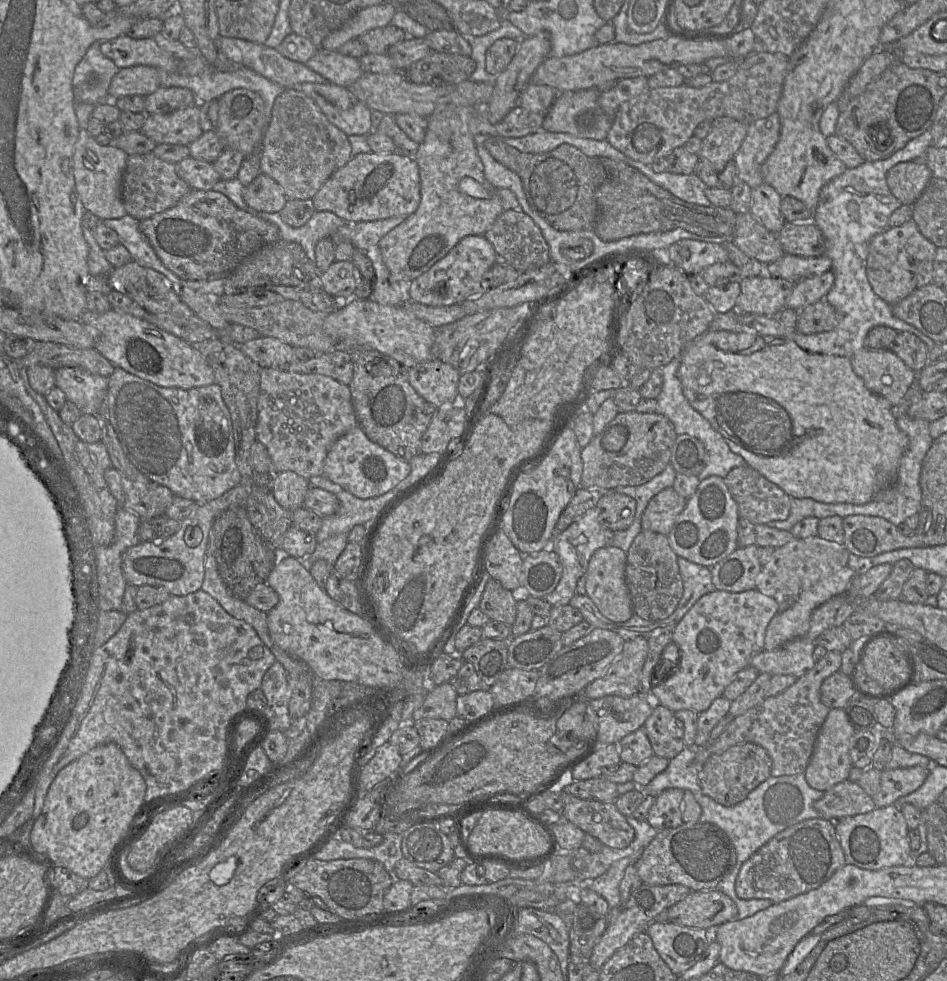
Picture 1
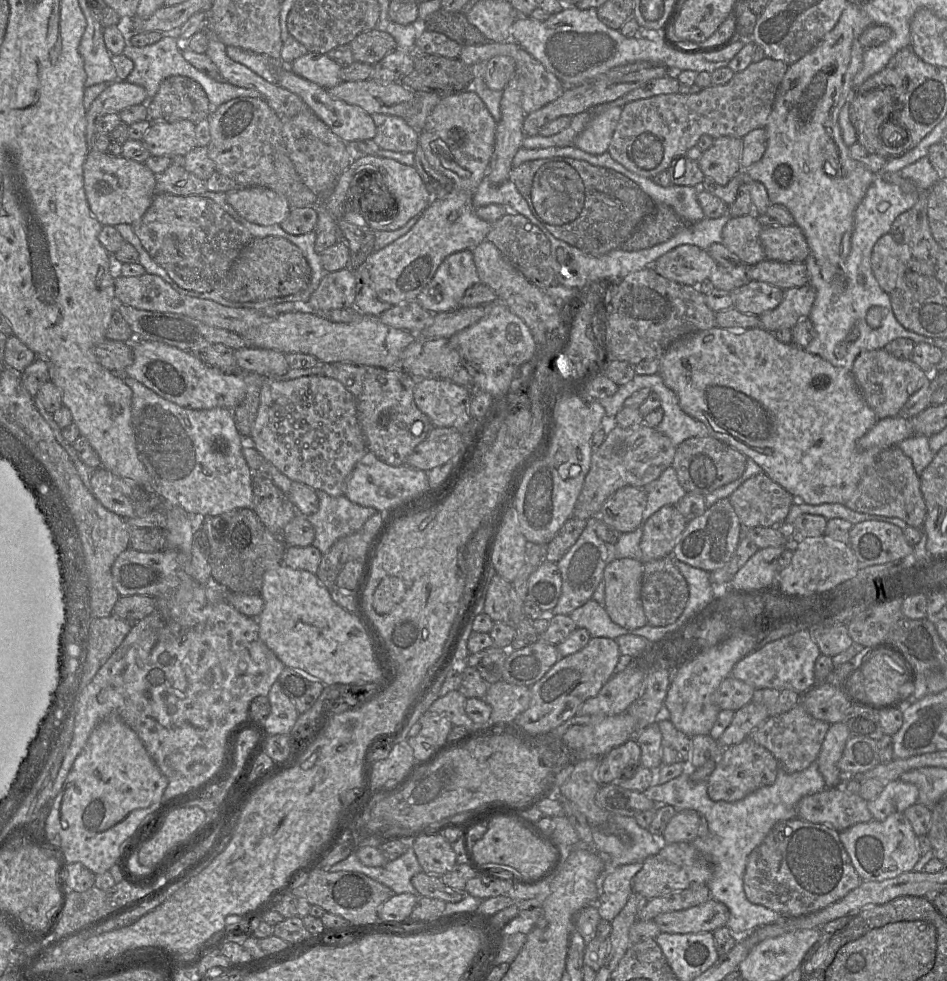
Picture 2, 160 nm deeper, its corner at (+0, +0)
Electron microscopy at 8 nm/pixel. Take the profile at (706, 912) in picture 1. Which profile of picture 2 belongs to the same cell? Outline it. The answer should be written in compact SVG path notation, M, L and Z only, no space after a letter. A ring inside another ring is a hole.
M710 898L698 906L659 914L653 920L660 932L685 934L714 932L718 928L727 926L729 918L728 907Z

